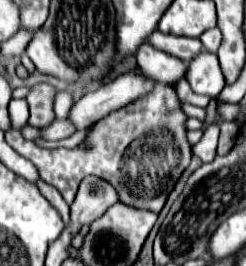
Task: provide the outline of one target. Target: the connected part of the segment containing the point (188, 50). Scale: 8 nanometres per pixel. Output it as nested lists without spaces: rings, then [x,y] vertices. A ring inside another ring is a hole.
[[[154,31],[148,39],[146,39],[150,45],[154,45],[156,49],[164,51],[164,53],[170,53],[182,61],[190,61],[190,57],[198,55],[200,51],[204,51],[200,39],[190,39],[190,37],[178,37],[178,35],[164,35],[162,31]]]

